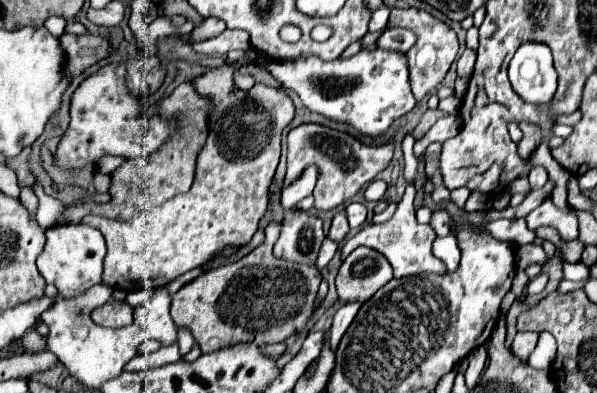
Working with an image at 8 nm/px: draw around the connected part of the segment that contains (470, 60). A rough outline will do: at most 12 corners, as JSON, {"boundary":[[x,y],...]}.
{"boundary":[[465,49],[457,59],[457,75],[471,77],[475,51]]}

